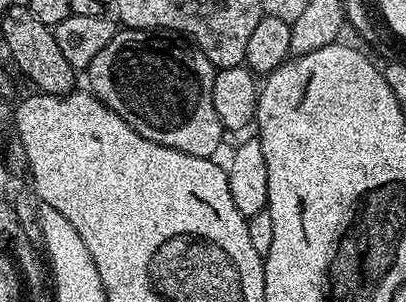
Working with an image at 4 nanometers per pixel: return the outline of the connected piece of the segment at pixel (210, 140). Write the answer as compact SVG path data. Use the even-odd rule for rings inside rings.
M124 28L117 31L114 38L90 62L86 69L87 87L130 130L158 146L173 148L191 156L215 157L220 148L220 139L226 136L226 129L220 124L218 114L214 111L212 87L217 68L206 58L206 54L195 44L172 34L146 28Z

